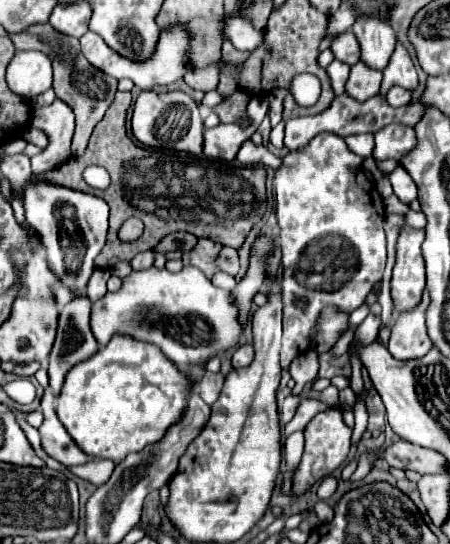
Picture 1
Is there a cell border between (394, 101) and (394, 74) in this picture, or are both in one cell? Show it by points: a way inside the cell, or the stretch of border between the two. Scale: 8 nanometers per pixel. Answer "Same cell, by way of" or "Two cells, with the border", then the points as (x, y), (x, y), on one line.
Two cells, with the border (386, 96), (389, 92), (389, 89), (392, 89), (394, 86), (401, 86), (402, 88), (408, 89), (413, 92)

